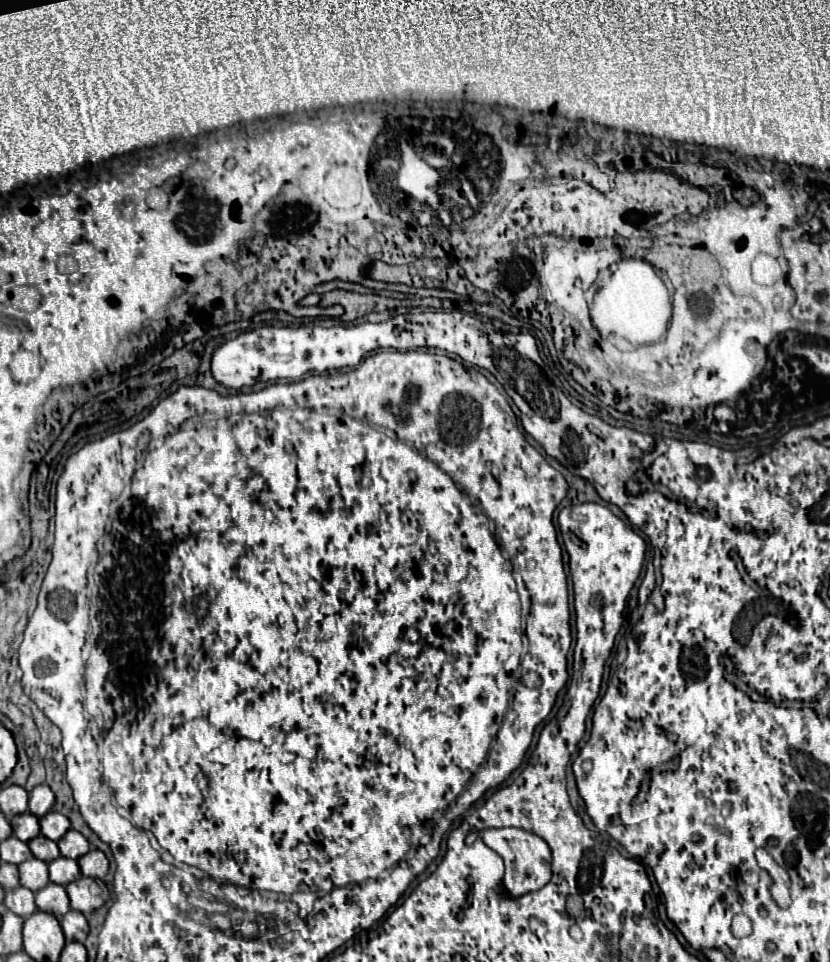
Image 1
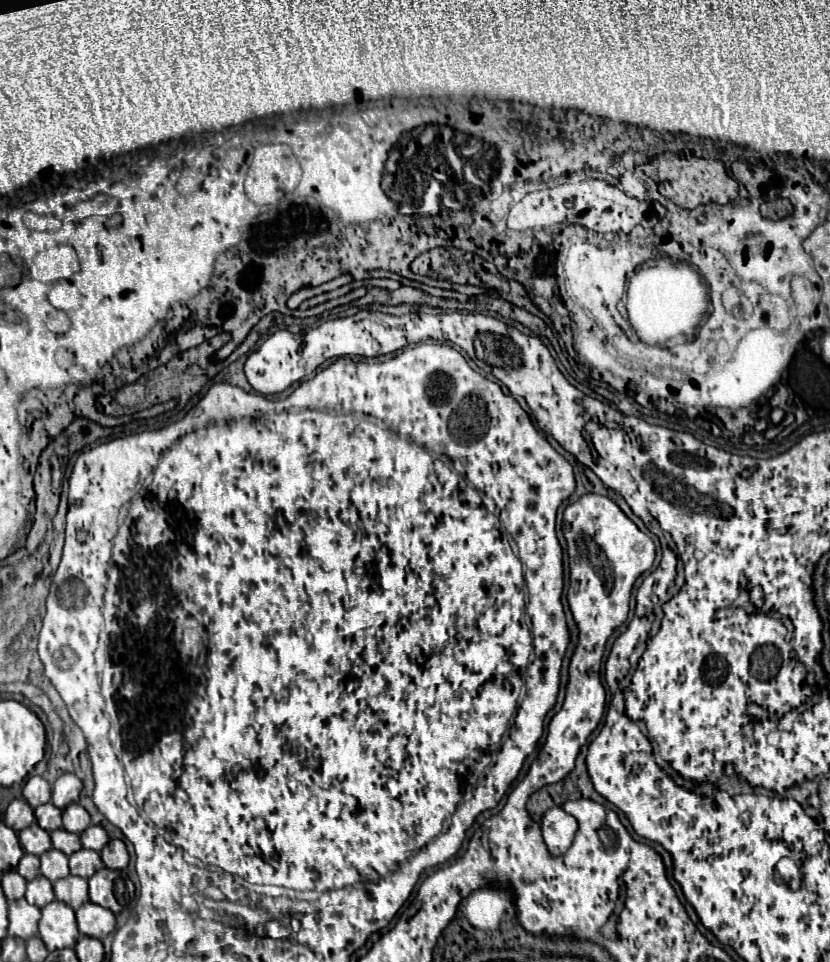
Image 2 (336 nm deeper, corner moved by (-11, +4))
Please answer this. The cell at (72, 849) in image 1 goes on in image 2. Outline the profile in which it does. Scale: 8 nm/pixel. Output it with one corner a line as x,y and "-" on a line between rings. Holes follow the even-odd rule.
88,826
82,834
80,834
80,842
84,848
88,850
96,850
100,852
106,844
108,844
108,834
102,826

